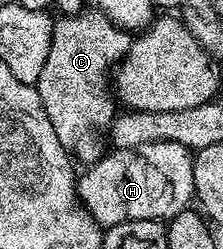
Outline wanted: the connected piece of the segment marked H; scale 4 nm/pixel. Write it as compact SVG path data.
M160 141L139 147L119 147L111 152L103 159L95 158L89 164L91 167L76 179L78 198L99 227L105 229L126 219L169 221L191 206L195 194L194 155L190 148Z

